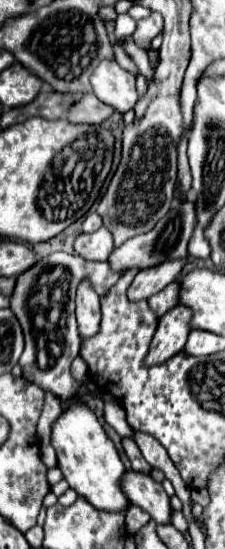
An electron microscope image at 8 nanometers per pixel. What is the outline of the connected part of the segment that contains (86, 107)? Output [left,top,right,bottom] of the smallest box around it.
[69,93,113,125]

